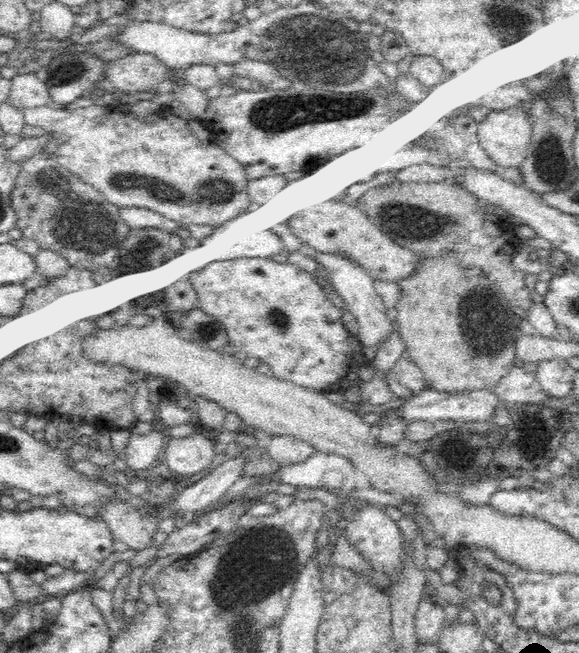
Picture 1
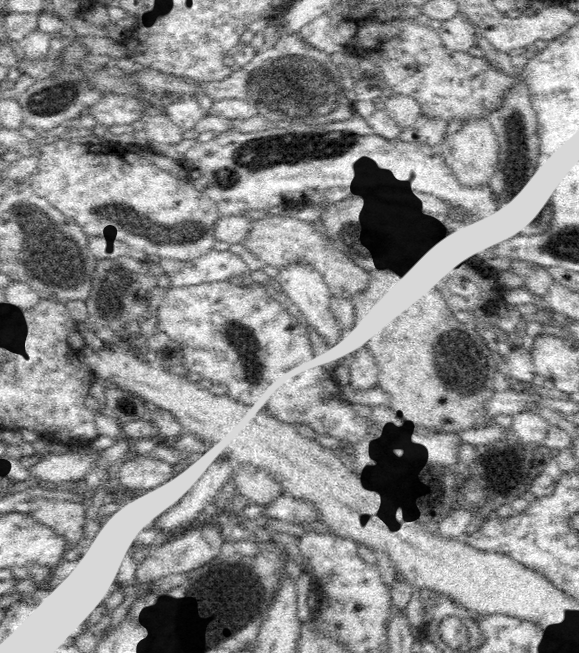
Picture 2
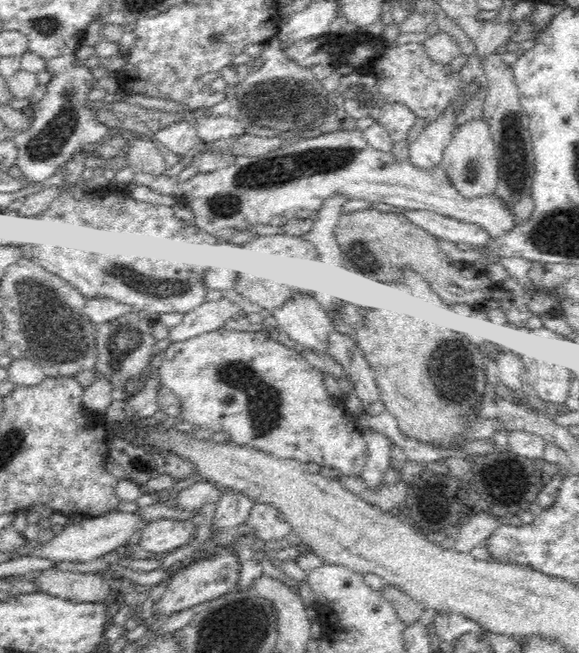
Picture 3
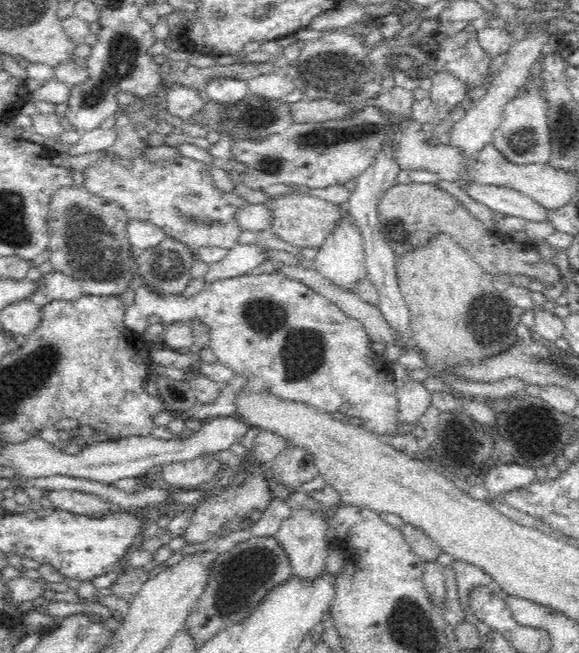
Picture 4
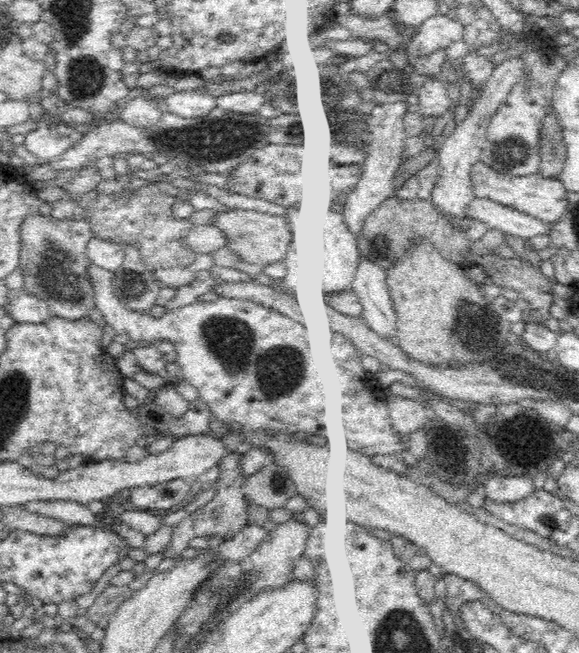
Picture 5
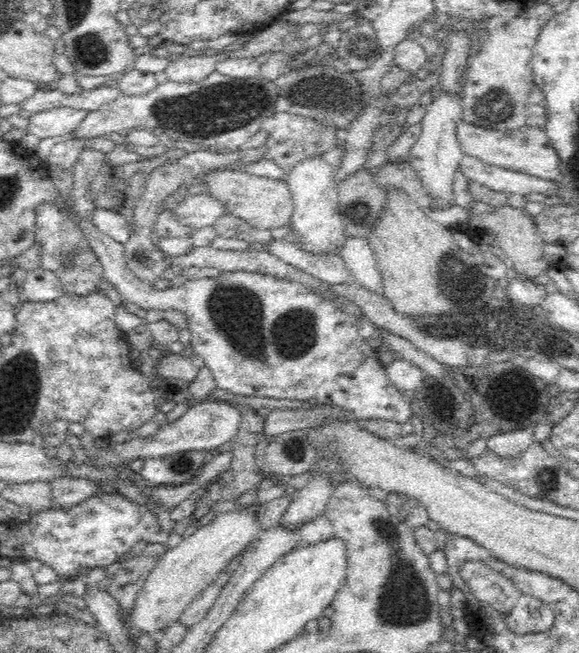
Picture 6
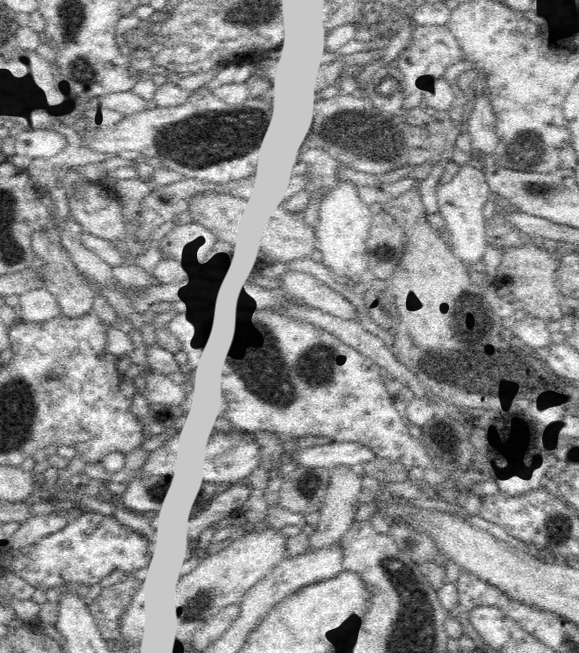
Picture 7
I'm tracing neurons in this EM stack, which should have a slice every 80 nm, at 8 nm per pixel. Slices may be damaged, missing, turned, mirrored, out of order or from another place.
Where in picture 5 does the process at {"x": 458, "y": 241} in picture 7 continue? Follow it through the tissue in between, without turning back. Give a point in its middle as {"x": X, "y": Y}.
{"x": 453, "y": 193}

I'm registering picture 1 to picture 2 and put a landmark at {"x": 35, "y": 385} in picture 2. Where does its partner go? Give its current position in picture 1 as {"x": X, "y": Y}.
{"x": 76, "y": 373}

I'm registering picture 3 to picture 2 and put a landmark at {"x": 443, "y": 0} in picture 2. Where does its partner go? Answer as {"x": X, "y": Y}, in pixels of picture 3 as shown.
{"x": 426, "y": 6}

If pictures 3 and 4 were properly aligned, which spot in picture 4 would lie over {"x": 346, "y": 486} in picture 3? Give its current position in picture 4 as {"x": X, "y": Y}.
{"x": 372, "y": 432}

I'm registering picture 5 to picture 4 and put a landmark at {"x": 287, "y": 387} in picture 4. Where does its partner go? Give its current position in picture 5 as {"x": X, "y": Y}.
{"x": 258, "y": 407}

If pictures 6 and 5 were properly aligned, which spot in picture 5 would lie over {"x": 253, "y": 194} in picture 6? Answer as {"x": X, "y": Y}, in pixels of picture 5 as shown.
{"x": 246, "y": 227}

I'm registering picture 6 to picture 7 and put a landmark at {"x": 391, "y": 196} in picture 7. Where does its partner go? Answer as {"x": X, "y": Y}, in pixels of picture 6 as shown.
{"x": 361, "y": 155}

